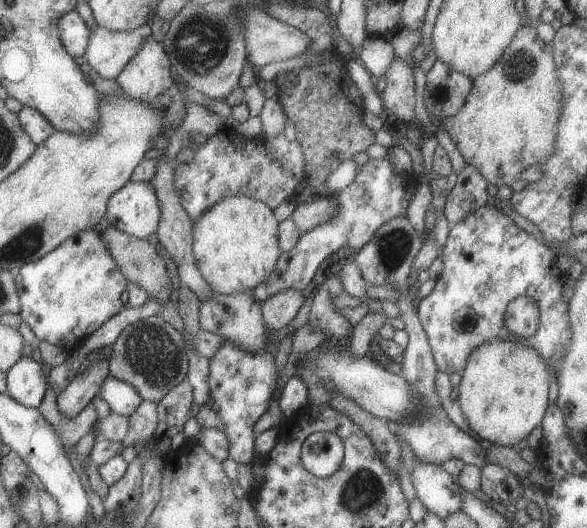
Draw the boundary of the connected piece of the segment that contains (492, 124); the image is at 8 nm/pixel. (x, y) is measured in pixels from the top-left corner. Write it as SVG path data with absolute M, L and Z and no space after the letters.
M532 26L516 29L510 44L504 49L501 58L482 76L471 80L472 88L462 108L451 117L443 118L441 128L446 130L456 144L466 165L473 166L494 186L510 186L520 179L520 173L528 166L544 162L554 150L555 124L563 104L561 84L557 79L556 63L552 58L551 42L544 43L536 35Z

